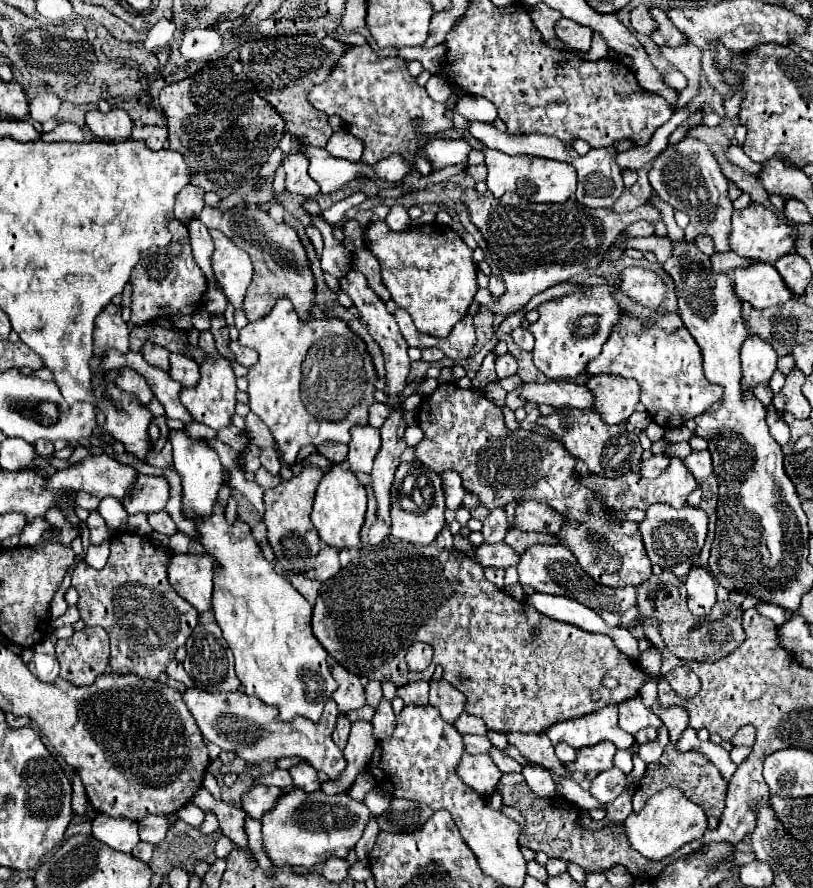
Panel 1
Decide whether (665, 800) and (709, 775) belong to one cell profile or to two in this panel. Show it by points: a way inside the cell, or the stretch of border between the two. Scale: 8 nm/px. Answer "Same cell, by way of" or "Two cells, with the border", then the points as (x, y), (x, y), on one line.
Two cells, with the border (640, 812), (650, 797), (668, 787), (677, 787), (692, 803), (696, 803), (696, 805), (699, 805), (704, 810)

